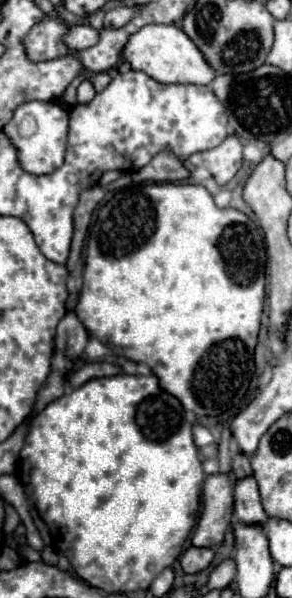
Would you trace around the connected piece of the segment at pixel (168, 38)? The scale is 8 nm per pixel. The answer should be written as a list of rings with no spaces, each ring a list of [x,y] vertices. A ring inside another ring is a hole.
[[[145,25],[135,35],[129,37],[123,47],[123,57],[131,65],[133,71],[143,71],[157,83],[193,83],[193,85],[209,85],[215,79],[213,69],[205,65],[205,57],[201,51],[185,37],[183,29],[175,25]]]

